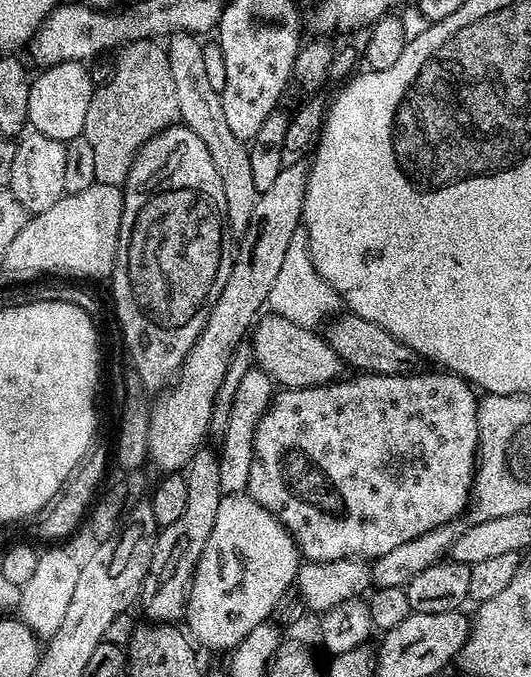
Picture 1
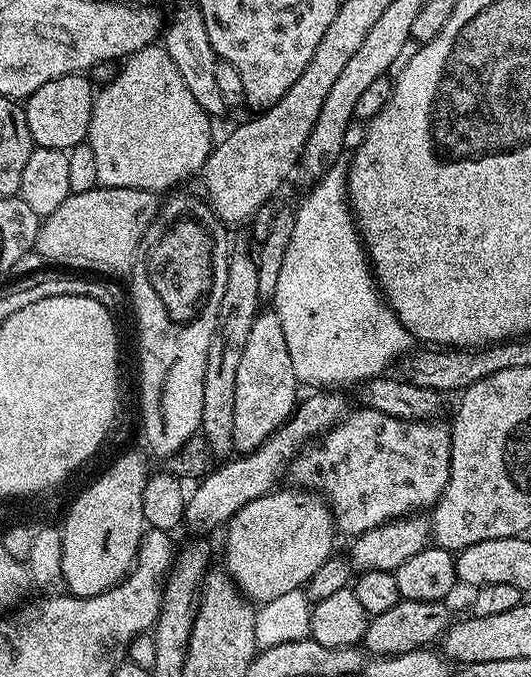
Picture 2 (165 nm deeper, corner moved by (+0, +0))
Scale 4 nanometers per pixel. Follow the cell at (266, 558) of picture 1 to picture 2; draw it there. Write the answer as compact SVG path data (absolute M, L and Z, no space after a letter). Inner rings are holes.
M273 490L265 496L246 502L226 525L228 533L224 536L223 567L236 583L236 589L257 605L270 602L272 598L278 598L290 590L303 589L314 570L318 570L318 566L322 566L322 562L326 562L334 552L334 525L327 503L308 490L280 491Z

